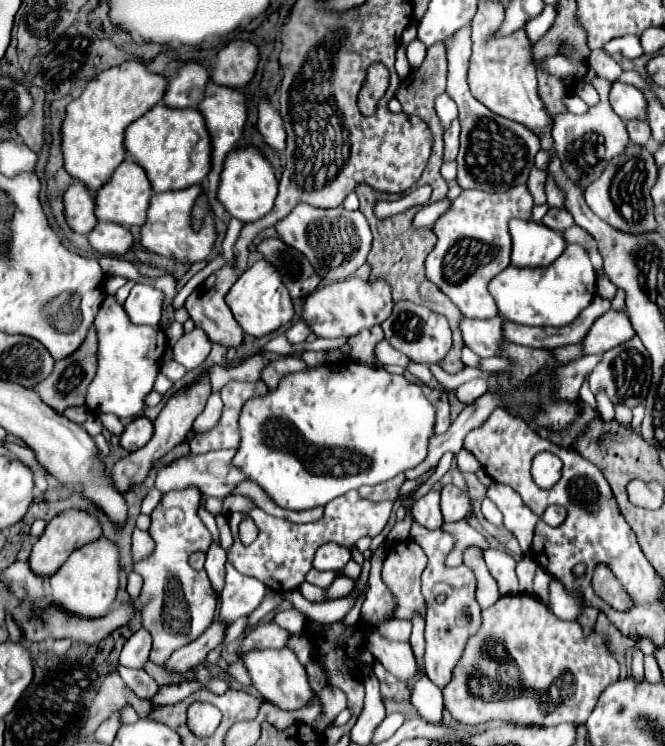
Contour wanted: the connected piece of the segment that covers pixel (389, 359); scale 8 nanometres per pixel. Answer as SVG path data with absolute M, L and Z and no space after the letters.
M383 339L379 345L376 345L374 353L376 359L381 364L403 365L403 367L407 367L407 363L409 363L409 359L407 359L403 353L399 353L399 351L394 350L386 339Z

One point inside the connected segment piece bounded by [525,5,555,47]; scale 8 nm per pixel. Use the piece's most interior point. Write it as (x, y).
(537, 27)

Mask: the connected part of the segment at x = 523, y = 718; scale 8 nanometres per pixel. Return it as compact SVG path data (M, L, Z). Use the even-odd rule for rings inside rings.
M503 595L489 609L483 609L481 615L481 629L469 637L451 681L441 689L445 709L461 725L475 727L487 721L507 721L513 725L581 725L591 715L603 689L619 679L619 663L607 647L605 637L599 633L585 635L577 621L557 619L535 595Z

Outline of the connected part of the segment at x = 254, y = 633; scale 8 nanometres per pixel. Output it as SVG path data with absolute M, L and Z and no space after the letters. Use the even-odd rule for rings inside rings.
M259 623L257 627L253 627L241 641L237 655L243 657L243 653L247 653L249 649L281 649L289 639L289 633L281 627L277 627L275 623Z

